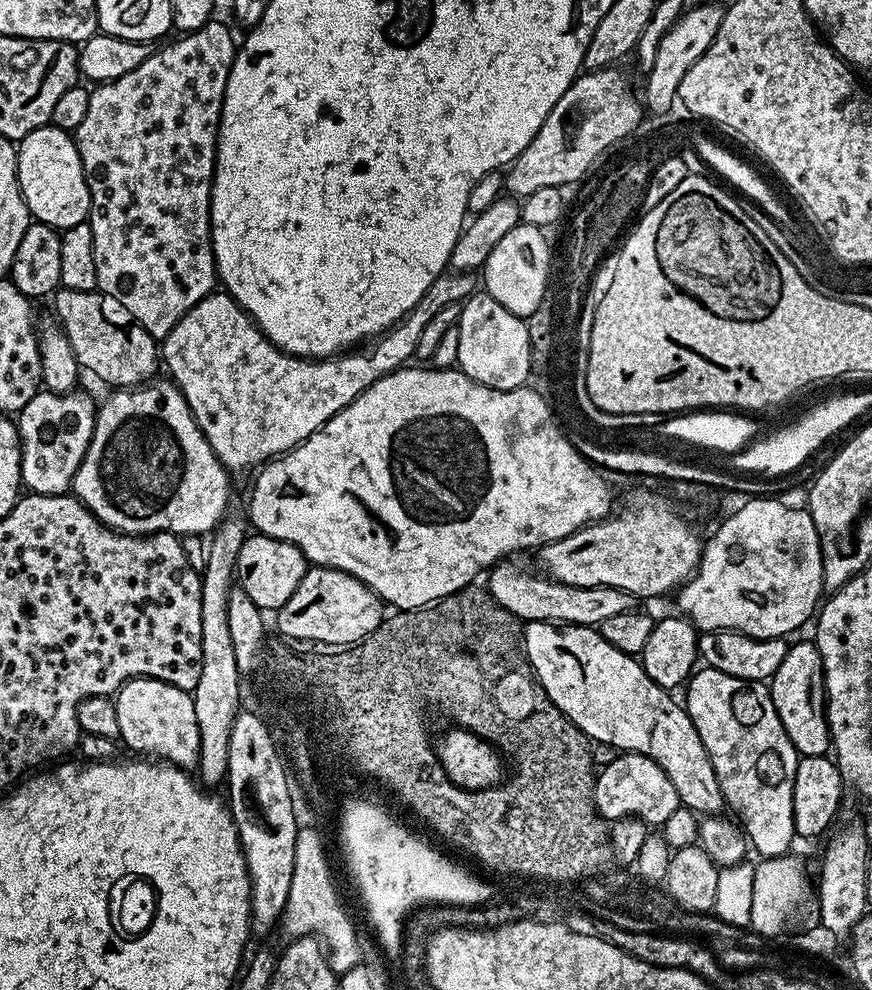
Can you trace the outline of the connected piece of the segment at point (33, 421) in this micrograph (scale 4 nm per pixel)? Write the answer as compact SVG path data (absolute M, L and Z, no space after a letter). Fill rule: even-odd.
M41 390L19 412L20 479L29 493L37 496L62 496L71 489L74 474L94 434L98 407L97 401L92 401L86 393L80 391Z

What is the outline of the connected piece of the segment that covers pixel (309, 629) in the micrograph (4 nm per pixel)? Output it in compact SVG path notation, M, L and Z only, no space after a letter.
M312 566L305 572L302 582L298 582L298 590L294 590L275 613L276 628L292 640L347 646L358 643L378 627L386 616L383 610L380 597L358 578L337 568Z

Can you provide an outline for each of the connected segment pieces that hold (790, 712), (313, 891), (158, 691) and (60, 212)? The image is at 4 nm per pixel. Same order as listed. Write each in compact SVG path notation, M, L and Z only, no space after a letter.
M815 643L795 644L789 647L786 658L782 658L782 666L772 676L770 691L774 710L778 710L778 718L800 756L823 756L829 751L828 717L826 715L826 697L824 694L824 667Z
M297 827L294 842L294 878L290 878L290 894L284 907L282 928L288 938L315 936L324 945L328 964L337 974L361 965L356 937L357 925L352 924L346 909L340 905L336 884L332 881L332 868L324 853L324 840L316 828Z
M139 676L136 680L128 680L120 687L119 692L115 693L114 701L117 710L118 718L118 730L120 731L119 739L124 742L128 748L133 748L133 753L139 754L144 758L159 758L161 761L169 764L175 764L177 768L183 768L185 770L192 770L199 765L200 762L200 735L198 734L198 718L194 718L194 702L192 701L192 693L184 692L178 686L173 684L167 684L161 680L152 680L149 676Z
M45 126L26 134L18 144L16 173L20 193L24 196L33 221L48 224L57 230L78 226L87 221L90 190L84 181L76 141L69 133L55 126Z

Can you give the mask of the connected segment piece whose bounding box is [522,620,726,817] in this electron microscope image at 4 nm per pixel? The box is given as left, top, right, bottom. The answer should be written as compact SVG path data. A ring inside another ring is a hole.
M530 620L523 625L522 655L527 667L529 664L536 675L535 683L540 685L550 702L571 724L581 728L589 741L609 744L621 753L636 752L647 756L674 784L681 805L701 817L715 816L725 811L718 774L714 774L710 754L706 746L702 746L702 738L698 738L698 730L688 717L687 707L681 701L679 704L669 689L653 682L637 657L618 650L618 646L610 646L610 642L606 642L606 638L602 638L595 627L587 624L557 624L551 620Z

